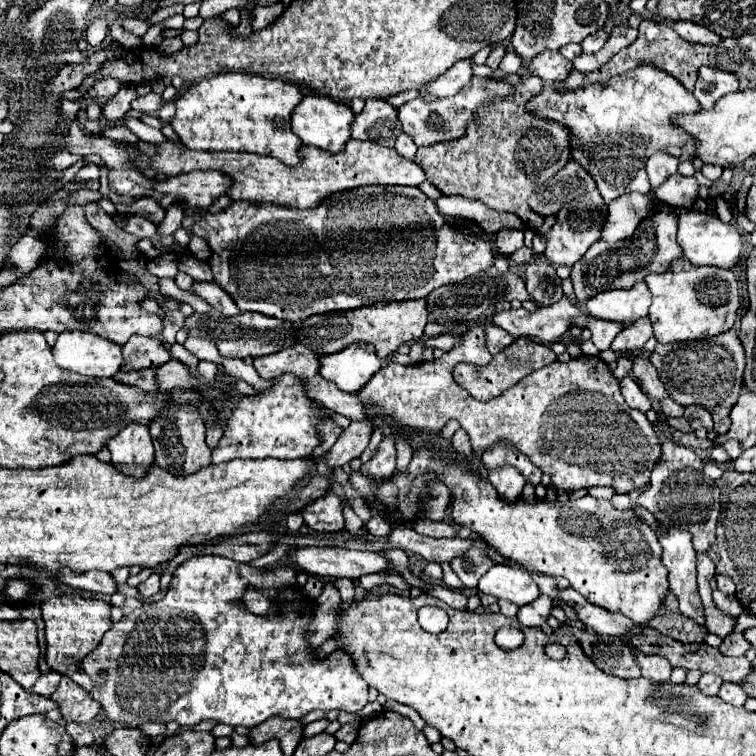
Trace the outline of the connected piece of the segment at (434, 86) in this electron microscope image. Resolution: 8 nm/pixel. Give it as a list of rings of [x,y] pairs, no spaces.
[[[471,58],[459,60],[459,62],[453,64],[445,74],[441,74],[439,78],[435,78],[431,84],[423,86],[421,92],[435,94],[437,98],[443,98],[443,96],[455,96],[455,94],[471,80],[471,76],[473,76],[471,66],[473,66],[473,60],[471,60]]]

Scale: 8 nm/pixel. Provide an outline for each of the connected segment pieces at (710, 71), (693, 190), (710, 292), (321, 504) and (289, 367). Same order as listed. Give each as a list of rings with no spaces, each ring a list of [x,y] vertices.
[[[703,66],[699,68],[699,76],[695,82],[695,92],[693,96],[699,100],[699,104],[709,110],[715,106],[715,102],[729,94],[735,92],[739,88],[739,82],[735,78],[735,74],[731,72],[723,72],[719,68],[711,68],[711,66]]]
[[[681,174],[669,176],[669,180],[665,180],[665,184],[655,188],[655,196],[673,206],[673,208],[691,208],[695,198],[697,198],[697,180],[695,178],[685,178]]]
[[[683,256],[673,260],[665,274],[651,274],[645,278],[653,294],[653,304],[649,308],[649,318],[653,322],[657,342],[687,342],[703,340],[727,332],[735,324],[739,310],[739,290],[737,278],[731,268],[715,266],[693,266]]]
[[[331,492],[317,498],[307,508],[303,508],[301,514],[305,518],[305,524],[313,532],[339,532],[339,530],[345,530],[341,500],[339,500],[339,496],[335,496]]]
[[[295,344],[293,348],[255,358],[253,366],[261,378],[275,378],[285,372],[293,372],[301,378],[313,378],[319,374],[319,360],[319,354],[307,350],[301,344]]]

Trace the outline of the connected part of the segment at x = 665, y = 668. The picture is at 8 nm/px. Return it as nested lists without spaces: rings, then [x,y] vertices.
[[[637,654],[635,656],[641,674],[653,682],[669,682],[669,674],[671,674],[671,664],[661,658],[661,656],[645,656],[645,654]]]

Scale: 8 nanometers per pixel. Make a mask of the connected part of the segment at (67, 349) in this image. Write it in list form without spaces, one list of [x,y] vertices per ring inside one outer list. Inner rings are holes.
[[[79,330],[61,332],[53,346],[53,356],[63,370],[96,378],[113,377],[123,364],[121,346]]]

